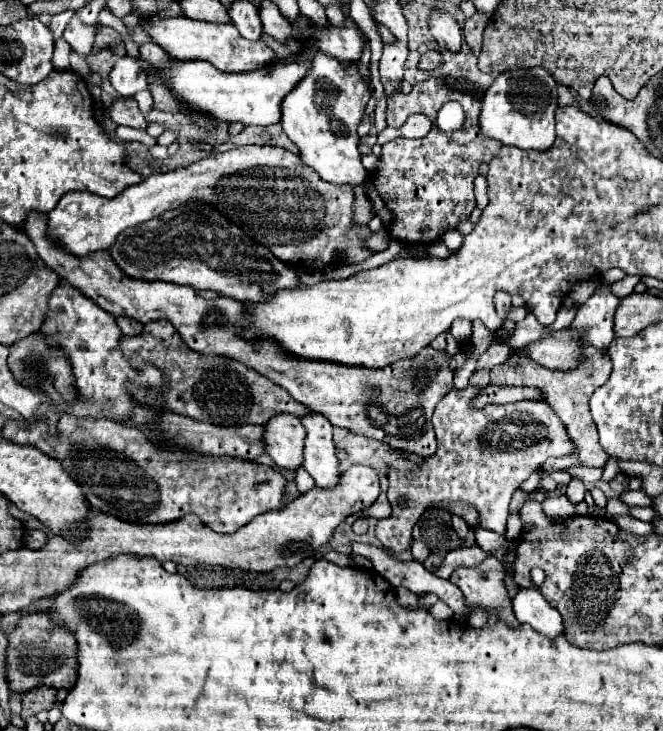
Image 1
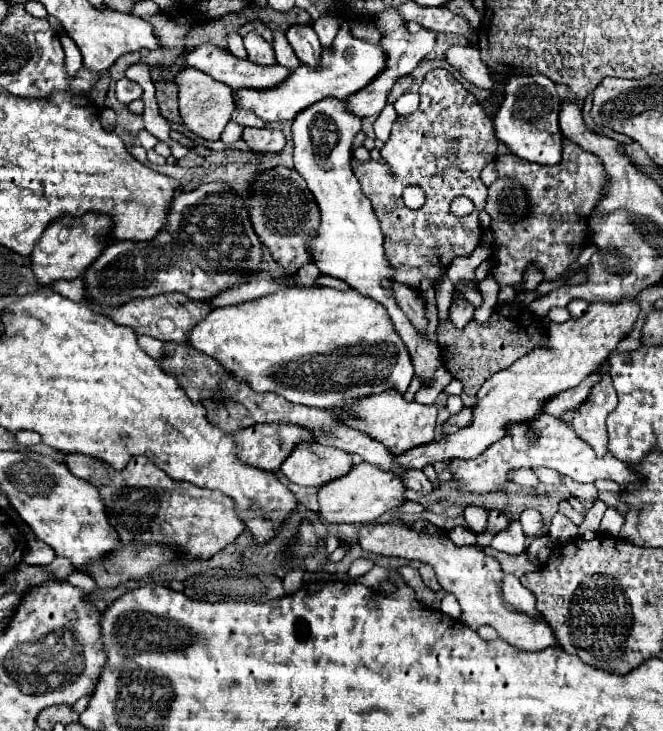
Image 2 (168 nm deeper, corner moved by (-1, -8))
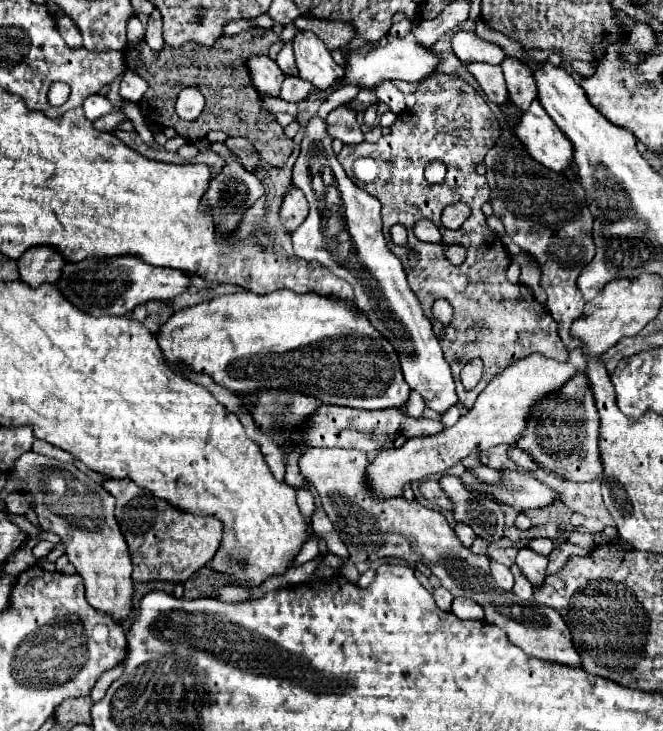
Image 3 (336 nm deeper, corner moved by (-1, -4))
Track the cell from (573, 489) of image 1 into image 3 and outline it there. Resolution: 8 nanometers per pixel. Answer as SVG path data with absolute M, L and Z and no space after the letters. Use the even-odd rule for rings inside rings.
M543 538L543 540L531 540L531 544L529 544L535 552L539 552L539 554L543 554L543 556L549 556L551 554L551 550L553 550L553 546L555 546L555 540L553 538Z

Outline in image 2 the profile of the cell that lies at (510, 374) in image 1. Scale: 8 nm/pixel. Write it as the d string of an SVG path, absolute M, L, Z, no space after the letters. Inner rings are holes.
M603 374L601 382L593 388L587 402L579 408L573 418L573 428L587 444L593 446L597 456L607 452L607 414L615 410L617 394L609 374Z

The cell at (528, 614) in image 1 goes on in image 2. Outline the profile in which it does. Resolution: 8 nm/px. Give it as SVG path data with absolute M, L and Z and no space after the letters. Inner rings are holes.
M513 574L503 576L503 596L519 612L525 612L533 618L541 618L539 612L535 610L535 596L519 582L517 576L513 576Z

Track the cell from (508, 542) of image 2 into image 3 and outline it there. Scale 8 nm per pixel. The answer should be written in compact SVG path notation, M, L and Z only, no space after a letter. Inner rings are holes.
M513 564L513 566L511 566L511 572L515 579L515 585L512 592L523 601L530 600L533 593L532 584L526 579L526 577L524 577L521 573L521 568L519 568L517 564Z

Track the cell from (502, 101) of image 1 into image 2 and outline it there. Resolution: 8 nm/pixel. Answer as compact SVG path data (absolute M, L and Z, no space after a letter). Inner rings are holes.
M513 76L505 86L505 100L495 116L495 136L519 158L537 164L559 164L563 134L559 130L561 98L547 76Z

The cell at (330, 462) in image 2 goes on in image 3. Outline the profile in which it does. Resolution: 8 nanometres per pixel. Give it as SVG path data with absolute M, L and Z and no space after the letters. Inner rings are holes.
M311 448L299 458L301 476L317 488L327 516L335 524L341 540L349 546L353 562L377 558L403 558L407 562L423 562L441 580L441 586L455 598L465 596L483 606L485 622L499 626L509 636L509 640L527 656L553 660L567 666L581 666L581 658L571 642L571 632L567 630L557 610L549 606L537 606L535 602L523 602L515 594L509 594L495 586L489 570L491 558L487 554L473 554L469 548L465 548L455 538L441 512L425 508L419 502L407 502L405 498L373 502L365 488L367 464L369 462L365 452L345 448Z

